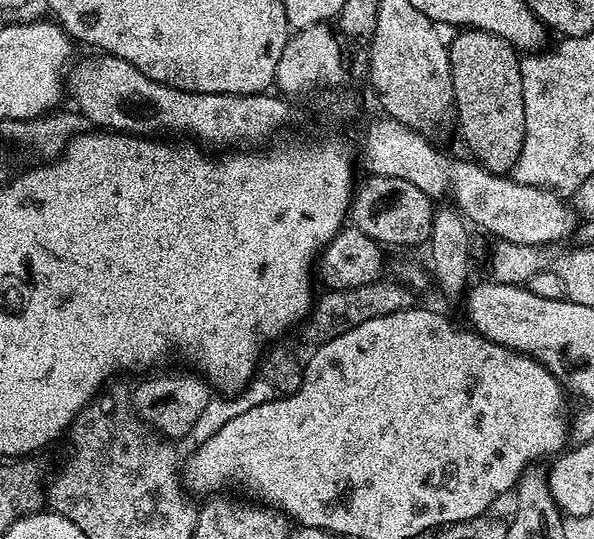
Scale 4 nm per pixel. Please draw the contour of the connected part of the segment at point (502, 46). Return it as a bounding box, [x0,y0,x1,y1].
[448,28,524,174]

